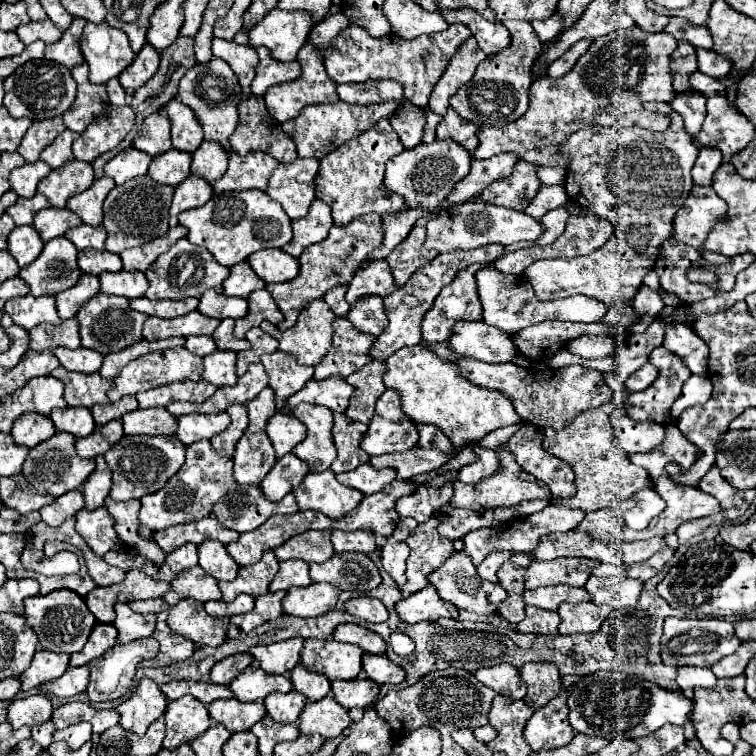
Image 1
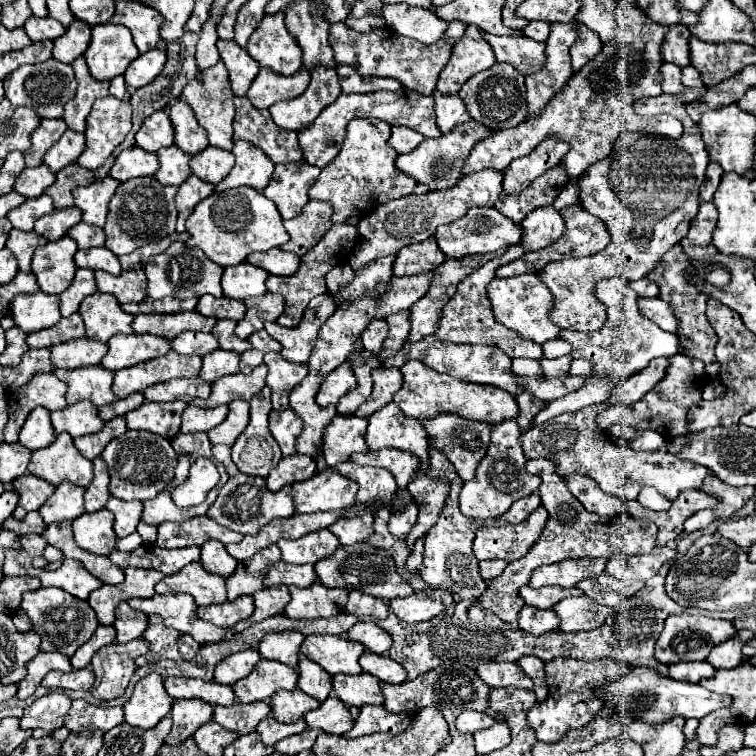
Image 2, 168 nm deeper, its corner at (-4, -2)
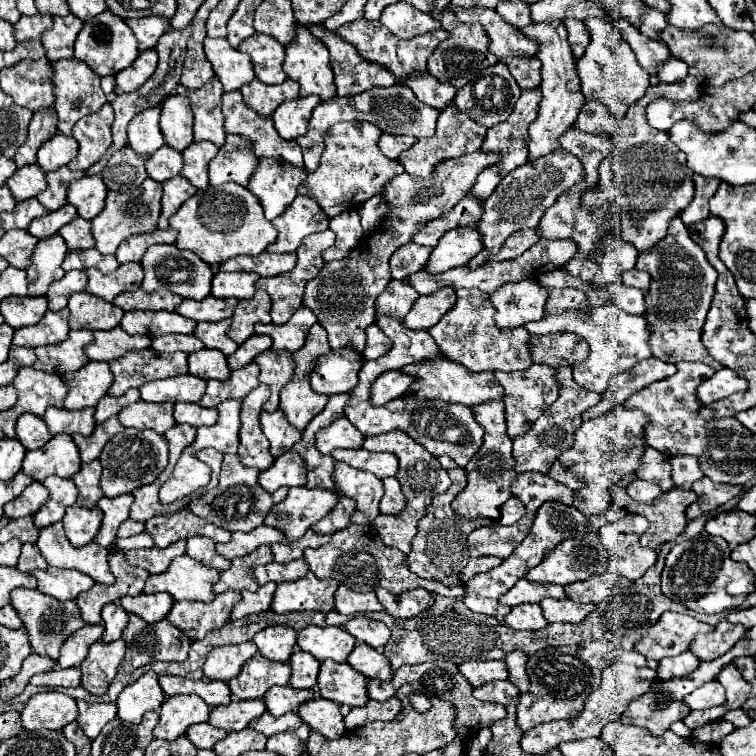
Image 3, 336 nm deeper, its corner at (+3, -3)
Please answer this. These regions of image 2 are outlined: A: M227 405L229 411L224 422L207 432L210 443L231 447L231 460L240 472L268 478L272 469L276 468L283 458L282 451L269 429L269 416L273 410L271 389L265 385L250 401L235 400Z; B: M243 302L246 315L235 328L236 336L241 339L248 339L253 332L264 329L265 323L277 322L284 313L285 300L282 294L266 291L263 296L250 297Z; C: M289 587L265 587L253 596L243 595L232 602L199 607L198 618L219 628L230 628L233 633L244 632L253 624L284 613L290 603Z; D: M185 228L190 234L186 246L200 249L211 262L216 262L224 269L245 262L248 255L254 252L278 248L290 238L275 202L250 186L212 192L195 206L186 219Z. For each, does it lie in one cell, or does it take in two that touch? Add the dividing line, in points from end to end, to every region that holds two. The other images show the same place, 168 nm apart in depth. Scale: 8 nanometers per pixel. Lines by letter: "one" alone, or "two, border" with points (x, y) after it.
A: two, border (249, 401), (248, 423), (230, 446)
B: one
C: two, border (252, 596), (254, 604), (252, 612), (244, 619), (241, 619), (232, 629)
D: one

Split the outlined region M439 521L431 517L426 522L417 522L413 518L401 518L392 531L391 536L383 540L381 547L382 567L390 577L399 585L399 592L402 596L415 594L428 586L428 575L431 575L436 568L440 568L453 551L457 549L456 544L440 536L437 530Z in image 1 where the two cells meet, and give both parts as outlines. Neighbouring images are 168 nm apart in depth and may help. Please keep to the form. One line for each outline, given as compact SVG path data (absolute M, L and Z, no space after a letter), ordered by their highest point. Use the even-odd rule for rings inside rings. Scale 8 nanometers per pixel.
M401 518L391 536L380 544L382 567L397 585L405 583L404 571L410 554L410 548L406 544L406 540L410 533L416 529L418 523L413 518Z
M434 517L418 523L406 540L410 554L404 571L405 583L399 585L399 592L403 597L415 594L428 586L428 575L431 575L436 568L440 568L457 549L451 540L440 536L437 530L438 524L438 519Z

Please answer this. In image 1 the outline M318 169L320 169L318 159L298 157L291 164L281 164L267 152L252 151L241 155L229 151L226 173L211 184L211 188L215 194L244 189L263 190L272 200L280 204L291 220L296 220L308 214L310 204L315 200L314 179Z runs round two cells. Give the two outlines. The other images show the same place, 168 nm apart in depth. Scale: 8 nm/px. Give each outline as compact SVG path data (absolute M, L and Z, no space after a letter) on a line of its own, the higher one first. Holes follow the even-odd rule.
M229 151L226 173L211 184L211 188L215 194L244 189L265 191L270 175L278 165L279 162L267 152L252 151L241 155Z
M298 157L291 164L274 168L266 187L266 194L276 200L291 220L304 218L313 200L314 179L320 169L318 159Z

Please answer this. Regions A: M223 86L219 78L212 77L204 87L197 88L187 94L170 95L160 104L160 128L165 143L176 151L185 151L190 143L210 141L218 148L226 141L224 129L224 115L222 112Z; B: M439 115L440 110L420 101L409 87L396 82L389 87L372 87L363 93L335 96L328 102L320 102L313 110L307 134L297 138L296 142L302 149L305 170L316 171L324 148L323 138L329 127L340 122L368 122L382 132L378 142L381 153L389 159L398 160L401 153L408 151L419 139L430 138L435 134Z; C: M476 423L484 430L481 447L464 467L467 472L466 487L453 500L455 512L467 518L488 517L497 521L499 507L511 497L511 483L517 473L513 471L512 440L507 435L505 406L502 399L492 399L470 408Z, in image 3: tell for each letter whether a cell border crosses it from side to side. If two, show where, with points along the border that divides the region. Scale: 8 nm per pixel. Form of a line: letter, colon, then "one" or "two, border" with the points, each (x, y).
A: two, border (187, 93), (193, 118), (192, 132), (194, 141)
B: two, border (382, 134), (412, 135), (417, 140)
C: one

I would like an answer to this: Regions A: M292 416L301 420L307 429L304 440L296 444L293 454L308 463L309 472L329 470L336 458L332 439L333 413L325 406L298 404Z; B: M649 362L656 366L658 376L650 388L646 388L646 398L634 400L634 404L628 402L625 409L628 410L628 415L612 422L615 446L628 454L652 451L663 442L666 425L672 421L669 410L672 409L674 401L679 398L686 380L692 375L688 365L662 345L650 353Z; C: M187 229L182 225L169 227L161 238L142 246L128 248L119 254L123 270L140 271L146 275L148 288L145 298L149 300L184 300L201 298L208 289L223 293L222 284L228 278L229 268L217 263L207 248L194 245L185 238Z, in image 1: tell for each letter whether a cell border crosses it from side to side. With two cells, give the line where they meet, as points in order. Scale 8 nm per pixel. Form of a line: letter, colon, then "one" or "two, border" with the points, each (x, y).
A: one
B: two, border (626, 415), (634, 420), (656, 421), (665, 426)
C: two, border (184, 238), (180, 237), (142, 272)

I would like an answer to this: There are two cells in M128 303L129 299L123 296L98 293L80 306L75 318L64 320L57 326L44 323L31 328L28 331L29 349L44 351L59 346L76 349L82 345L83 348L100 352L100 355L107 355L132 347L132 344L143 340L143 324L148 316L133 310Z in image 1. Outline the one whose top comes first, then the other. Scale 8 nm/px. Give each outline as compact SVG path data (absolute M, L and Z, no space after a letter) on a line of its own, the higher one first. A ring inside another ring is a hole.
M98 293L80 306L76 319L79 322L79 333L83 348L107 355L110 352L123 351L132 344L143 340L143 324L148 316L128 306L129 299L123 296Z
M70 318L61 322L61 324L54 326L49 324L41 324L31 328L28 331L29 335L29 349L34 351L44 351L56 349L56 347L64 346L65 348L76 349L81 345L79 322L75 318Z

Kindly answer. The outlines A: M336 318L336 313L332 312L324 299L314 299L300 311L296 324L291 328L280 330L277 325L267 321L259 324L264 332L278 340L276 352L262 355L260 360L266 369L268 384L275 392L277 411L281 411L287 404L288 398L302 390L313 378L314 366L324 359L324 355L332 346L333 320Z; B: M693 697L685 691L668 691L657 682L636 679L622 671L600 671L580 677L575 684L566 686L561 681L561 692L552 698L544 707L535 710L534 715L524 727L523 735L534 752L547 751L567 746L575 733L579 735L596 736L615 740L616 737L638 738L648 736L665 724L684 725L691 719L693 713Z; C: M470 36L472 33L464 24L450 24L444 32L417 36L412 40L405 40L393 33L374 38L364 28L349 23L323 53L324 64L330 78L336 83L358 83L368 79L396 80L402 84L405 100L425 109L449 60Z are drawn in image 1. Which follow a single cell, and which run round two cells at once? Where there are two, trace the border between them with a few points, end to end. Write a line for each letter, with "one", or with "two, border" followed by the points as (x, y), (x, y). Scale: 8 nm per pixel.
A: two, border (276, 349), (292, 355), (300, 363), (313, 367)
B: two, border (571, 686), (566, 704), (568, 706), (568, 722), (575, 732)
C: one

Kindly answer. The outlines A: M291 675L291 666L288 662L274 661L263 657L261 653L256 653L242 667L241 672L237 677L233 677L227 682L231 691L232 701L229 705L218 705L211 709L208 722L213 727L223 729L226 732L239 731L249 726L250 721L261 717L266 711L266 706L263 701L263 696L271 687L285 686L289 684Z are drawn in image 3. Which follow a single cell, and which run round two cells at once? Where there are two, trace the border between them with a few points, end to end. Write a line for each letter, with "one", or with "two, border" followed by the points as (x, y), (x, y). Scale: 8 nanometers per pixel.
A: two, border (261, 698), (246, 699), (232, 699)

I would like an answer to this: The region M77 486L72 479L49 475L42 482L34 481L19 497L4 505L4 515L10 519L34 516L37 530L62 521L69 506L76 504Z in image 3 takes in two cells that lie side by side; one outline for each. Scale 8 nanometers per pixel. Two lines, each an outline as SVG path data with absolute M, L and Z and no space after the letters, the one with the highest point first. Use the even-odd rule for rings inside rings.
M49 475L42 481L42 484L48 491L48 500L35 513L34 524L37 526L37 530L62 521L67 508L76 504L78 497L77 486L72 479Z
M34 481L25 487L19 497L4 505L4 515L9 517L9 520L35 516L46 500L48 500L48 491L45 486L42 482Z

